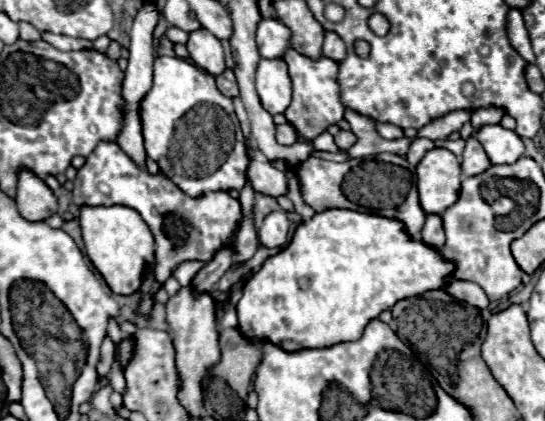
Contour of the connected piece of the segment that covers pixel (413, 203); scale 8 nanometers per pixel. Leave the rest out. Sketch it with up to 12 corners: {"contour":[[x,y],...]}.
{"contour":[[413,194],[397,208],[385,208],[385,218],[401,220],[409,238],[419,238],[425,212]]}

